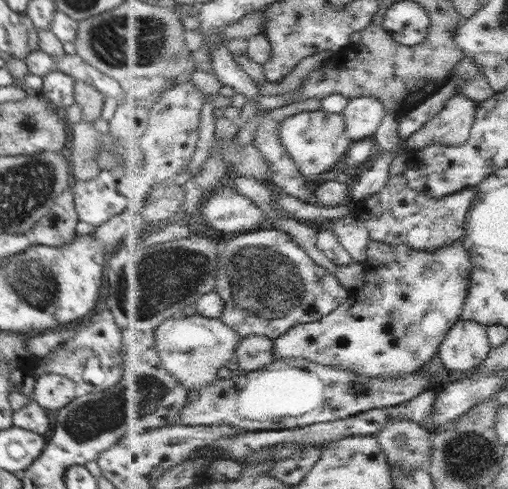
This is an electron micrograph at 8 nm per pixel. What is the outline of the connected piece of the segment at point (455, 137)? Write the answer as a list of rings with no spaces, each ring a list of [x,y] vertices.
[[[460,94],[452,98],[444,111],[432,118],[408,140],[411,149],[424,148],[434,143],[448,147],[463,146],[472,137],[477,121],[478,102]]]

